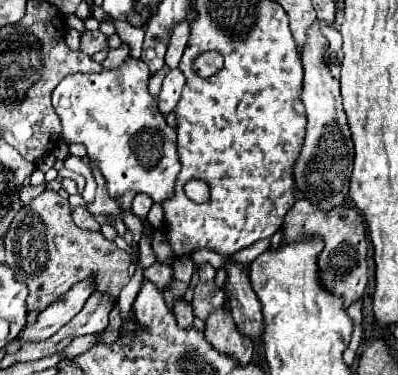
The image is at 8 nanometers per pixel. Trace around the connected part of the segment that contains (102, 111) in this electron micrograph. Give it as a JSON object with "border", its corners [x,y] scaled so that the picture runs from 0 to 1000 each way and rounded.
{"border":[[[317,155],[291,187],[261,187],[251,197],[186,197],[166,203],[131,245],[131,277],[156,320],[156,379],[201,379],[221,395],[221,416],[236,421],[266,475],[266,501],[281,528],[307,523],[322,507],[372,517],[392,544],[437,523],[437,491],[452,453],[442,405],[442,352],[417,331],[412,304],[397,293],[392,261],[372,245],[377,187],[347,155]]]}

